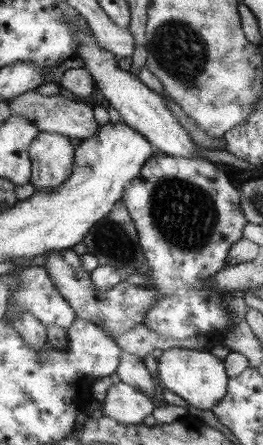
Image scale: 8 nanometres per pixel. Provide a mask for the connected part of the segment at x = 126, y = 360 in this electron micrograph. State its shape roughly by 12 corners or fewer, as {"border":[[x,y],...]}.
{"border":[[123,351],[117,374],[121,382],[157,399],[154,379],[143,361]]}

